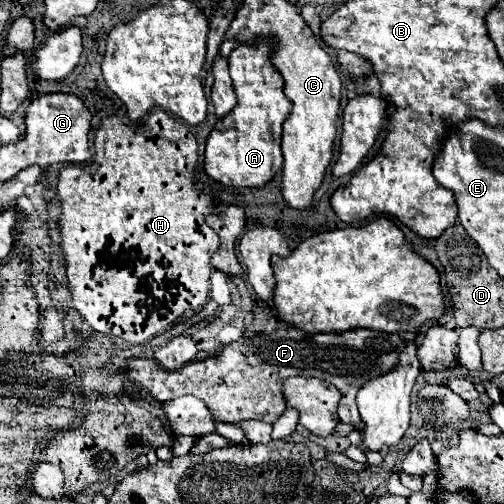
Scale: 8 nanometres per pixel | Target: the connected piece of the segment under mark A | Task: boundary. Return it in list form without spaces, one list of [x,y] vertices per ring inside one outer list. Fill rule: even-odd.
[[[239,44],[229,54],[229,72],[237,94],[237,106],[231,114],[219,118],[207,138],[203,168],[215,182],[233,188],[257,188],[267,184],[281,168],[281,128],[291,112],[289,98],[283,96],[283,78],[269,62],[269,44]]]

